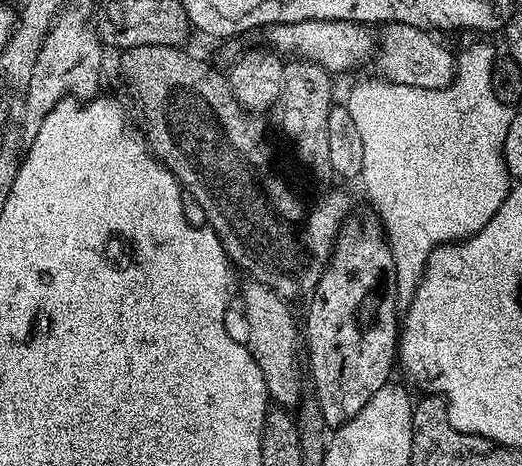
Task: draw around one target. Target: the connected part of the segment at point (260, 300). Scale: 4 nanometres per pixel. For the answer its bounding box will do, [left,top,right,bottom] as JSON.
[244,282,306,410]

